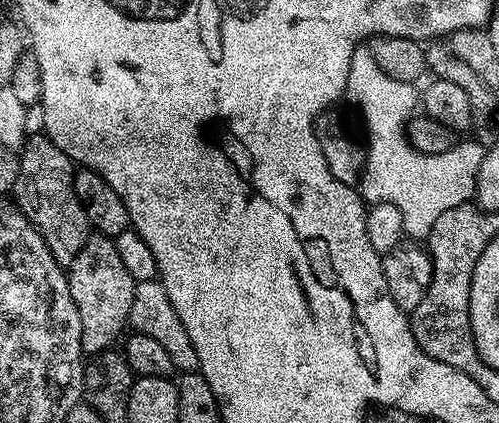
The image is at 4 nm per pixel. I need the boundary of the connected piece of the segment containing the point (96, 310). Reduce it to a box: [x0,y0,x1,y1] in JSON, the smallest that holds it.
[66,235,136,354]

